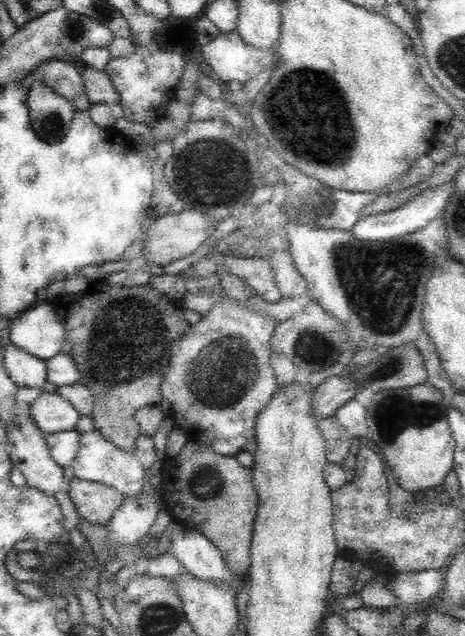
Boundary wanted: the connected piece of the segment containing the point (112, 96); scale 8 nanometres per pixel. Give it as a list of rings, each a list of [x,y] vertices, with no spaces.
[[[80,65],[87,100],[92,104],[112,105],[118,103],[118,91],[105,70],[96,70],[89,65]]]

